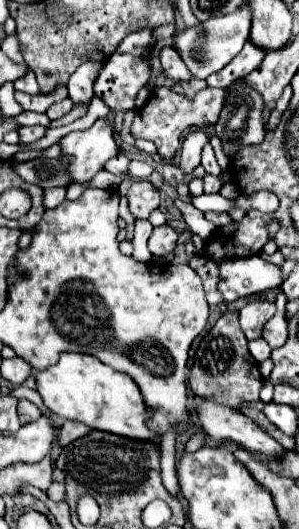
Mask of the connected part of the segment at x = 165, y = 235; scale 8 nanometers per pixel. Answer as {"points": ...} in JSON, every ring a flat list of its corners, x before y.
{"points":[[165,223,165,225,153,229,153,233,149,237,149,251,155,257,169,255,169,253,173,253,175,243,177,243,177,231,169,223]]}

